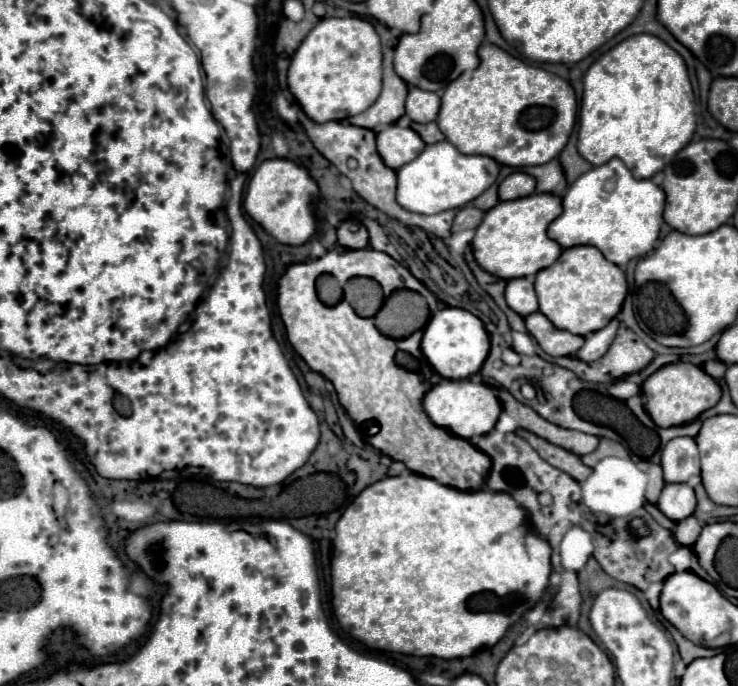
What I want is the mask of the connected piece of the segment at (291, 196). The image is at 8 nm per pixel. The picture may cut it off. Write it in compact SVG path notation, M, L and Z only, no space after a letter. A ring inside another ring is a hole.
M268 159L258 165L248 183L244 209L256 223L264 227L266 233L276 237L280 243L304 245L316 231L316 221L312 213L312 203L316 195L318 195L318 185L294 161Z

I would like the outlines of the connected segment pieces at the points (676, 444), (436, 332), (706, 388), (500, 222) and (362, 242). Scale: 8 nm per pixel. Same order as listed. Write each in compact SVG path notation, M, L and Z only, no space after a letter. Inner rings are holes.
M676 437L666 443L660 459L666 483L686 483L690 477L700 475L698 447L692 437Z
M444 307L432 315L428 325L424 327L424 337L420 343L422 355L426 361L446 379L468 379L476 371L480 371L484 359L490 351L490 337L478 317L470 311Z
M670 363L650 375L642 385L644 407L658 427L684 425L700 417L706 409L720 401L720 385L700 367L692 363Z
M528 195L524 199L500 201L496 207L486 211L484 221L476 229L472 239L472 253L478 265L500 277L500 279L516 279L536 275L540 269L550 267L562 253L562 247L548 239L548 225L562 213L562 201L556 195Z
M342 221L336 235L338 235L338 243L342 247L348 247L348 249L360 249L360 247L368 245L368 231L362 223L358 225L356 231L352 231L350 221Z

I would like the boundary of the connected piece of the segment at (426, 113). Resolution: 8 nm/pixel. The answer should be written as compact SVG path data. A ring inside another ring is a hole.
M412 87L406 97L406 115L416 123L430 123L436 119L440 109L440 97L432 91Z

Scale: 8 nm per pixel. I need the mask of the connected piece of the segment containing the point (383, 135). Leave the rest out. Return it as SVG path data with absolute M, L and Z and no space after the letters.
M390 125L384 131L380 131L376 135L376 145L382 161L392 169L410 163L426 147L426 143L416 131L412 131L410 127L402 129L398 125Z

